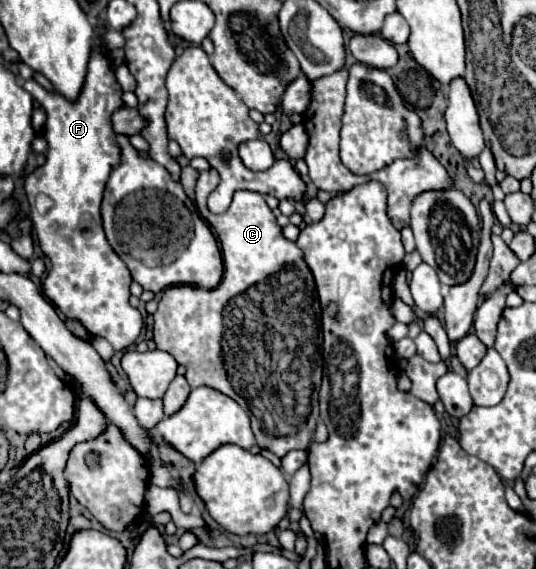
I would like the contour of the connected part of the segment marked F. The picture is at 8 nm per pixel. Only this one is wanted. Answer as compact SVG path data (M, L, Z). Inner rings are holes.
M96 39L96 47L92 51L90 63L88 63L86 83L84 83L82 93L80 93L76 103L66 101L58 93L48 93L34 79L24 81L22 87L42 105L42 109L48 115L46 127L44 127L44 137L48 141L46 163L42 167L38 167L32 175L26 177L26 195L28 195L28 201L30 201L30 217L34 221L34 229L36 229L40 247L50 257L50 263L52 263L52 269L48 271L48 275L42 283L42 289L44 289L46 297L68 319L80 321L90 335L104 337L116 351L128 349L140 337L140 333L144 329L144 319L142 319L140 311L128 303L132 275L130 275L128 267L124 265L124 261L112 251L112 247L110 247L110 243L104 235L102 215L100 215L100 205L102 205L102 195L104 195L106 181L108 181L114 165L118 165L118 161L120 161L120 149L116 147L116 141L114 141L116 135L114 135L112 125L110 125L110 115L122 105L122 99L120 99L122 89L116 83L116 77L110 69L110 63L108 63L108 55L100 47L98 39ZM38 193L46 193L54 201L54 207L50 211L46 211L44 215L40 215L34 209L34 199L36 199Z

